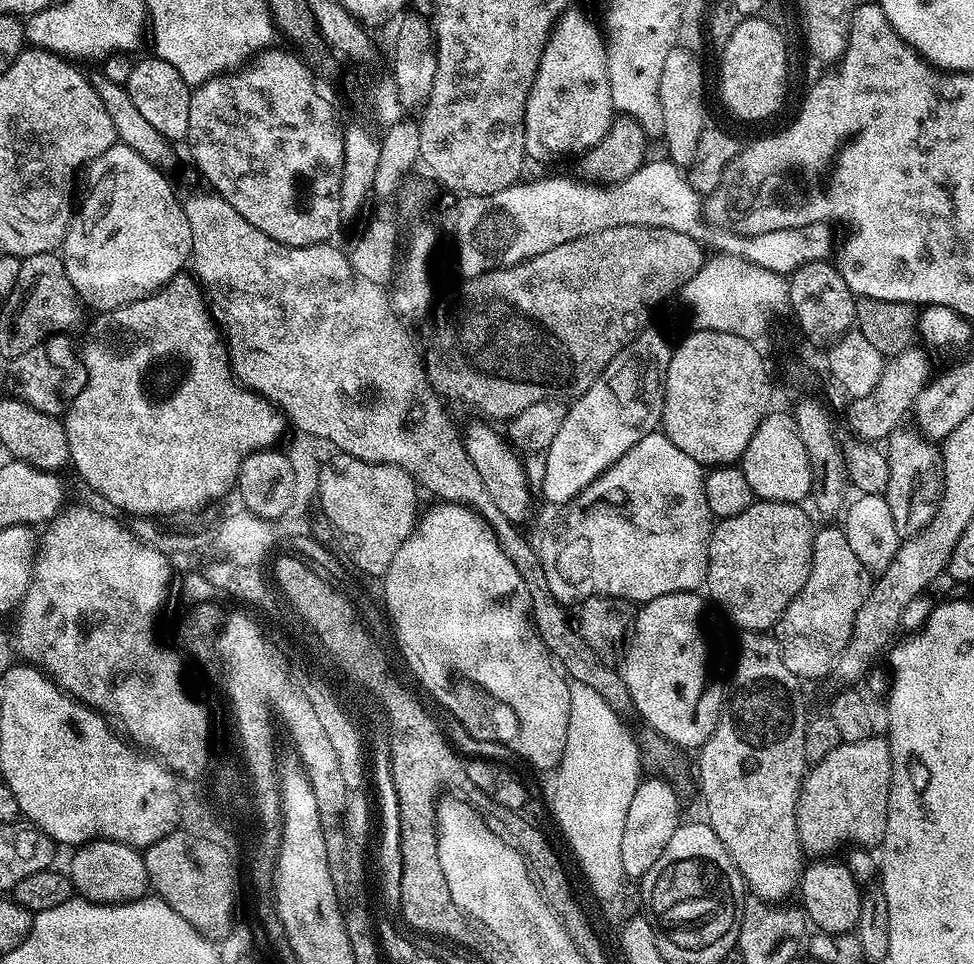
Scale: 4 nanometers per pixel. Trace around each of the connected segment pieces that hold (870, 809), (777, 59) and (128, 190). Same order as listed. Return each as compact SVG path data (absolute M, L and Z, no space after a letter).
M873 734L868 736L862 742L854 742L853 744L841 743L834 750L830 750L830 754L826 754L826 758L815 761L805 771L804 780L800 783L800 795L796 799L796 830L800 839L800 847L805 853L812 858L828 858L831 852L836 852L839 848L847 849L849 846L855 846L857 849L876 850L879 849L880 843L884 841L884 835L888 833L886 830L886 818L888 817L888 792L892 789L890 786L890 774L892 773L892 763L890 762L890 752L888 750L888 741L883 735Z
M751 19L741 22L729 36L720 58L720 96L736 116L744 120L764 120L780 108L790 80L790 48L783 31L770 22Z
M115 143L109 146L101 156L96 157L87 165L88 172L88 197L84 200L84 205L79 205L78 220L80 216L80 228L76 226L69 227L68 233L64 235L64 243L62 245L65 272L73 284L79 299L85 305L88 304L97 313L109 312L115 308L120 308L123 304L129 304L135 300L143 300L152 292L156 292L159 288L163 288L165 284L171 281L172 277L179 275L183 268L189 263L192 255L192 235L190 234L190 222L186 222L186 214L184 213L184 205L181 197L176 197L176 192L172 189L172 184L163 176L161 169L157 165L146 162L146 158L142 158L142 154L138 154L134 150L130 150L130 146L122 143Z

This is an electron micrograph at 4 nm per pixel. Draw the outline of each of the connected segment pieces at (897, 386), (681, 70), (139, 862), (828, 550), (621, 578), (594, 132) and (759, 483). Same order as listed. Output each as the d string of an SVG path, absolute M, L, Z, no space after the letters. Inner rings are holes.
M919 346L902 350L891 357L880 371L874 390L870 394L862 394L862 398L852 400L848 408L848 424L859 439L869 442L883 441L901 423L900 418L913 411L919 392L933 375L932 364L928 356Z
M673 52L666 54L666 62L662 62L662 78L658 82L658 98L662 102L662 126L664 135L662 143L668 147L667 159L677 166L692 163L698 138L706 127L704 120L704 72L696 59L696 52ZM680 80L688 80L688 88L676 96L676 88L680 88Z
M91 840L88 844L79 845L73 852L76 853L66 867L66 875L72 881L77 897L92 904L129 904L149 895L150 885L141 849L113 840Z
M824 526L821 532L819 529L813 535L810 578L806 578L806 586L802 586L794 602L786 606L774 629L778 650L782 654L782 662L786 662L786 670L790 670L790 674L794 674L797 680L807 682L807 680L820 680L823 676L825 679L831 673L832 663L838 658L848 639L852 637L854 614L858 614L858 606L866 602L873 583L873 573L868 572L866 566L862 566L862 562L858 562L858 557L850 547L850 541L846 538L843 527Z
M663 431L646 434L646 438L626 450L626 454L564 504L564 520L558 521L540 544L538 540L550 594L554 594L558 603L571 606L591 596L617 596L643 602L675 592L703 589L708 579L708 539L714 527L712 511L706 506L705 475L702 465L694 462L690 454L678 450Z
M566 8L544 44L524 111L525 155L546 162L574 150L590 150L608 133L614 118L607 47L601 29L578 8Z
M769 411L763 422L754 430L754 438L750 438L750 446L746 446L743 460L739 461L739 468L746 474L746 482L750 482L753 497L787 504L800 504L809 499L812 490L810 478L810 458L806 458L806 446L802 446L802 438L798 438L798 426L794 418L787 411Z

